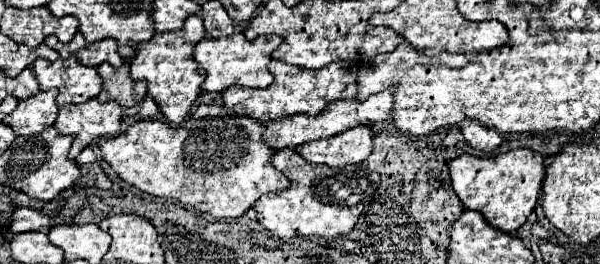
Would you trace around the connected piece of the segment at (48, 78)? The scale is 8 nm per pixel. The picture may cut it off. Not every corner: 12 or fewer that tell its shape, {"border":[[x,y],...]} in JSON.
{"border":[[69,59],[33,63],[41,91],[69,89],[73,103],[97,97],[101,75]]}

